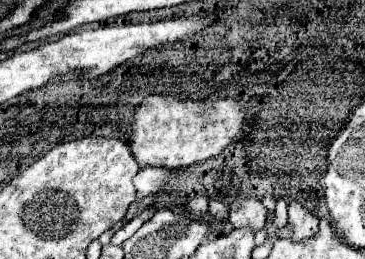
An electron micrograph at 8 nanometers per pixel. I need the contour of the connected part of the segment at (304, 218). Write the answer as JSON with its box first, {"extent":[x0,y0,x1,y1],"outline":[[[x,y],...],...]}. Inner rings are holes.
{"extent":[287,203,319,241],"outline":[[[291,203],[289,205],[289,219],[287,219],[293,227],[293,233],[291,233],[291,241],[303,241],[303,239],[309,239],[317,233],[317,225],[319,225],[319,219],[315,215],[311,215],[305,207],[301,207],[299,203]]]}

